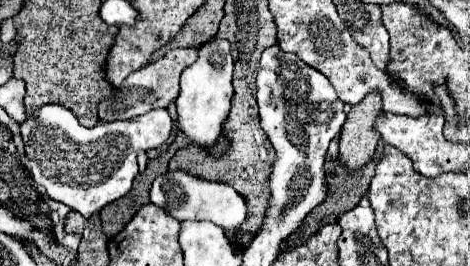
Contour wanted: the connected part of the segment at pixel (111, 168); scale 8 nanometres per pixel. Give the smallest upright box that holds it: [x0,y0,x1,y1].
[21,105,173,217]

